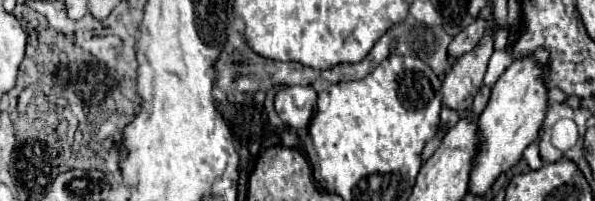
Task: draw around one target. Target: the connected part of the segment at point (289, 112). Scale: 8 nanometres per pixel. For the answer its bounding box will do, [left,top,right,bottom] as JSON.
[276,86,316,128]

